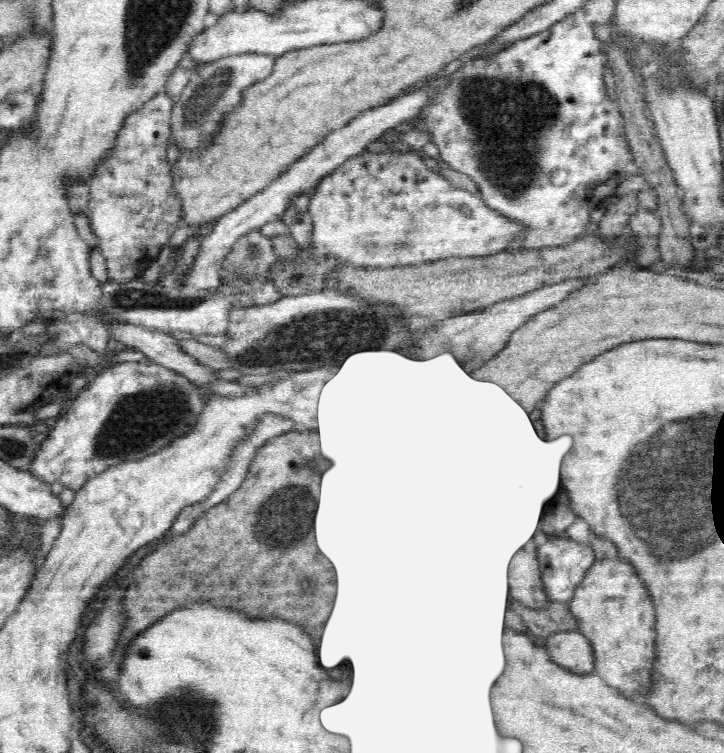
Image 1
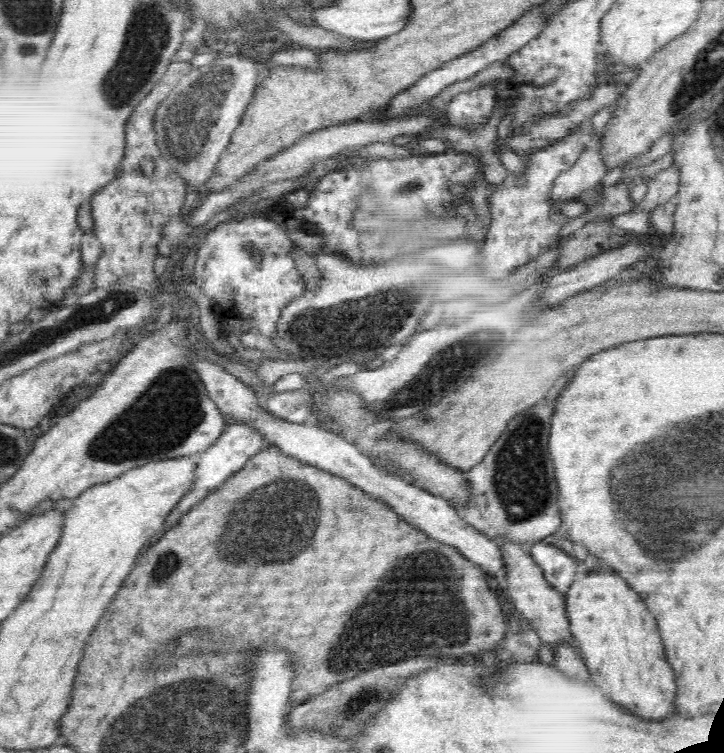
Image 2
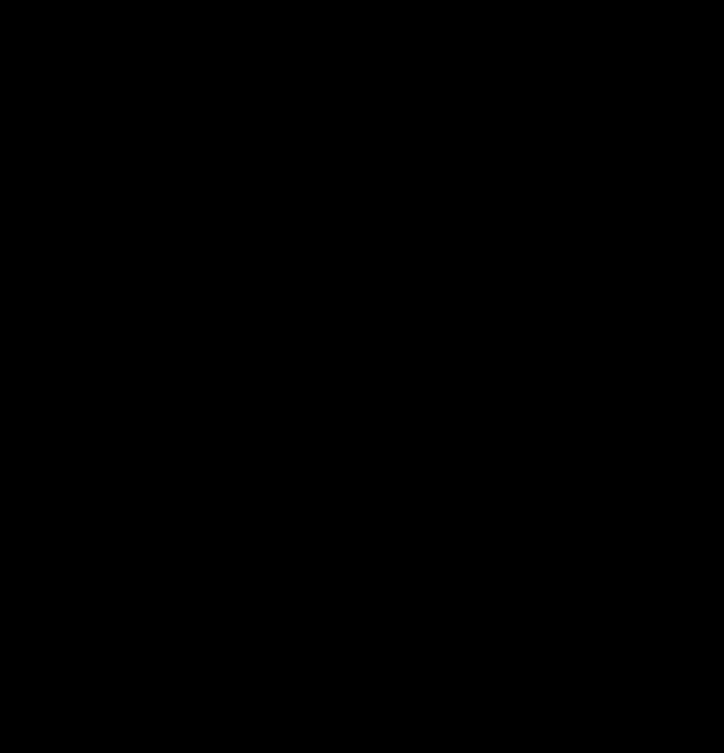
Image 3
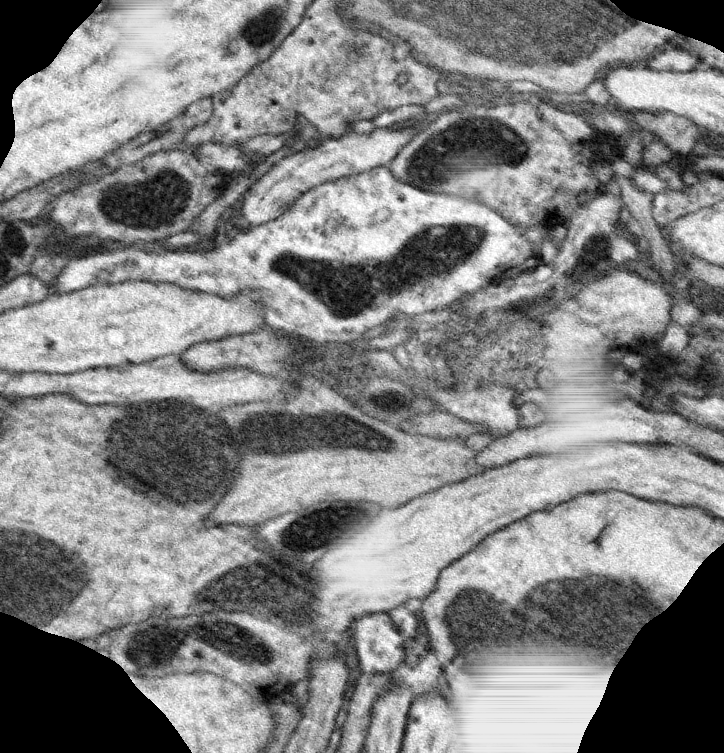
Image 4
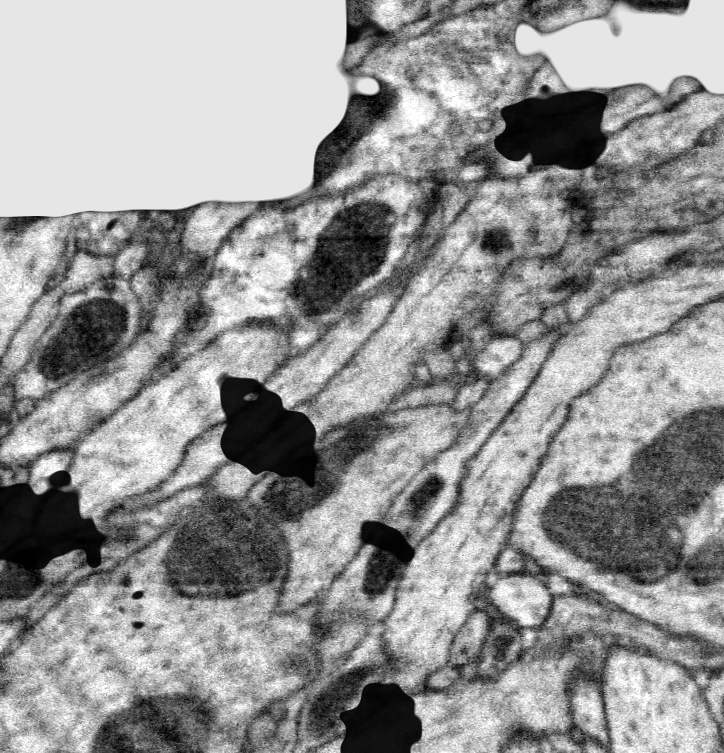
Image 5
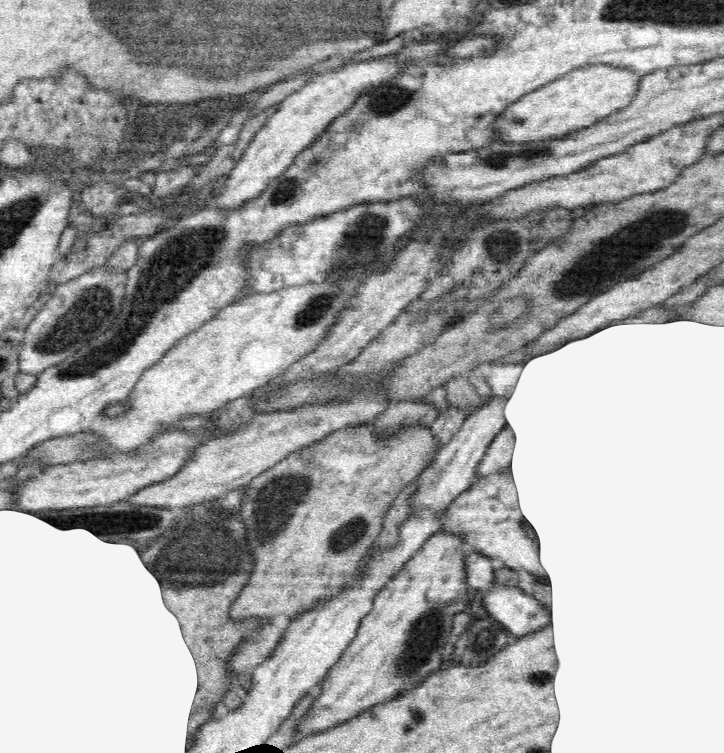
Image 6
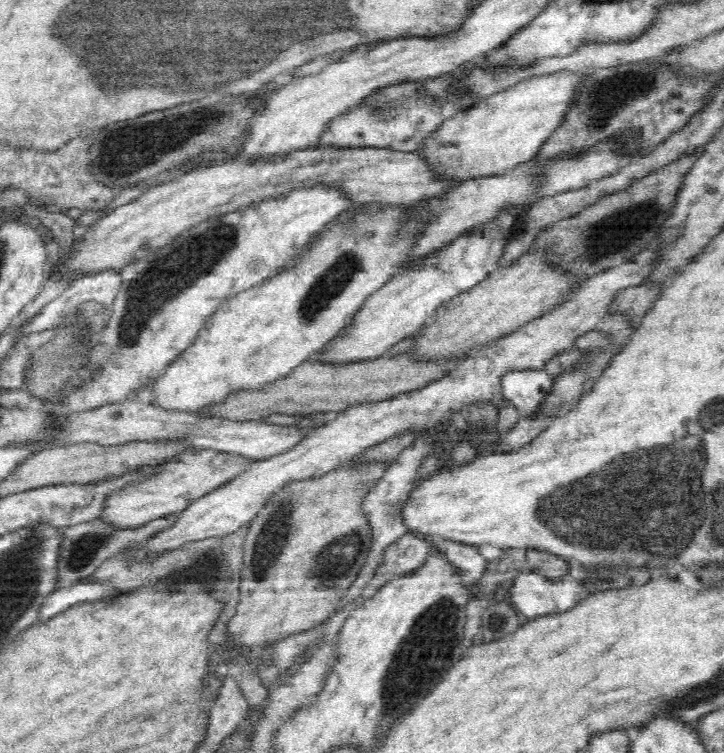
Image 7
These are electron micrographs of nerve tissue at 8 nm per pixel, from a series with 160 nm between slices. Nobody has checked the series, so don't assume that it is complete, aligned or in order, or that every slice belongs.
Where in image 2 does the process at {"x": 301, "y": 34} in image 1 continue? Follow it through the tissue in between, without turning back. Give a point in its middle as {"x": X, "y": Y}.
{"x": 382, "y": 11}

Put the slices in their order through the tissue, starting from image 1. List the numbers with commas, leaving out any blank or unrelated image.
1, 2, 4, 5, 6, 7

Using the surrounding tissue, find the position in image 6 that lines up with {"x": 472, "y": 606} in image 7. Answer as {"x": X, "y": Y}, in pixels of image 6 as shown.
{"x": 458, "y": 612}

